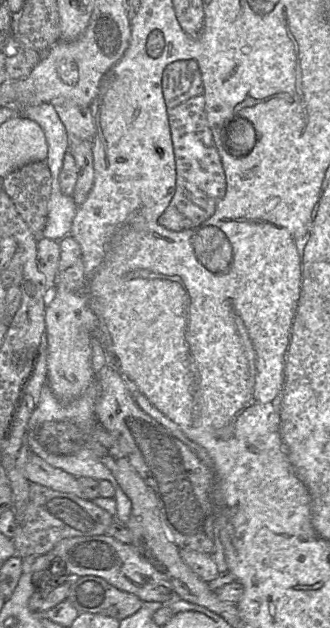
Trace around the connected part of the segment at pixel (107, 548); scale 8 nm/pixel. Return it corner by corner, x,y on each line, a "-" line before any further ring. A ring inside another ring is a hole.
104,535
65,538
52,549
55,556
48,568
64,568
69,575
97,576
114,587
138,596
143,602
168,603
181,599
170,581
146,560
131,544

